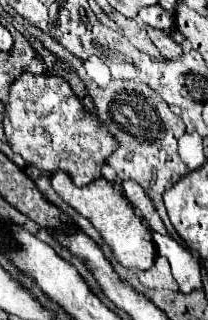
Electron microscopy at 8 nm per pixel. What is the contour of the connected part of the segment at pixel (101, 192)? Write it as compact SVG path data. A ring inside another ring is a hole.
M55 172L51 178L55 192L69 202L79 214L91 220L91 224L101 232L103 240L113 248L115 258L129 270L147 270L155 262L155 242L151 242L151 230L141 216L135 214L131 202L127 202L121 188L105 178L97 178L87 186L75 186L67 172Z

